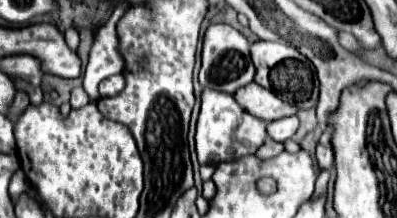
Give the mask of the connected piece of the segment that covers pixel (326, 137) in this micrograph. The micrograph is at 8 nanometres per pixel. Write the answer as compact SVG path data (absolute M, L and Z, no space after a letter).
M327 129L317 145L317 165L319 169L333 169L333 149L331 149L331 129Z

